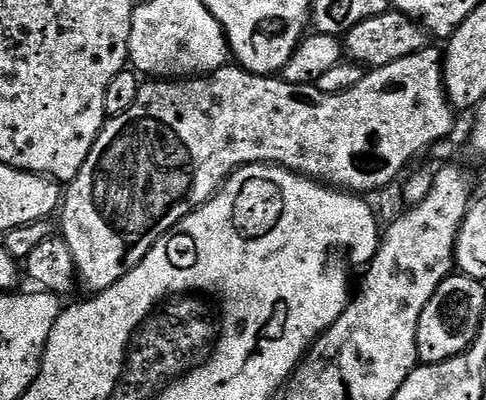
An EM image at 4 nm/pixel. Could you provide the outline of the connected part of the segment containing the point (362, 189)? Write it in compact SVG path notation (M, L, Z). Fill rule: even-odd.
M426 46L419 54L411 54L407 58L399 58L382 68L375 68L364 73L358 84L350 86L346 92L324 92L324 87L315 84L292 84L278 78L276 75L257 76L240 66L226 66L209 73L207 76L196 78L153 78L142 83L139 98L135 98L135 106L131 110L123 110L123 114L110 116L106 119L91 154L87 154L87 162L79 170L79 174L68 185L63 196L63 203L59 208L61 216L60 235L65 237L67 246L71 250L71 258L77 267L77 278L82 285L86 284L90 293L105 292L115 282L119 282L167 234L175 225L187 218L196 208L203 207L207 201L220 190L222 184L229 179L229 175L238 168L246 168L248 164L278 164L301 176L307 176L354 194L380 193L382 188L394 183L397 175L404 170L405 164L412 162L416 156L421 156L432 144L445 140L453 132L453 115L455 109L449 102L449 95L445 92L445 74L443 71L443 52L440 47Z

